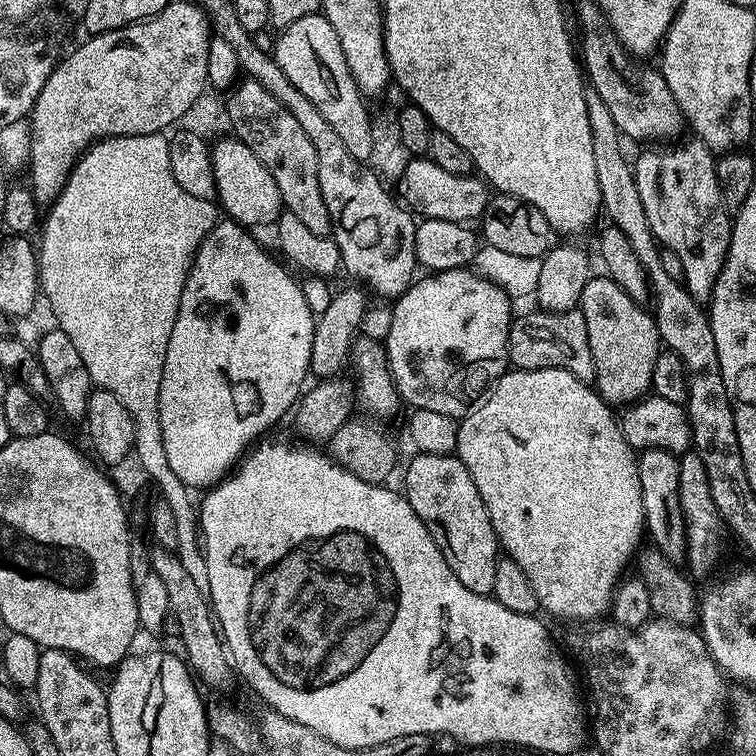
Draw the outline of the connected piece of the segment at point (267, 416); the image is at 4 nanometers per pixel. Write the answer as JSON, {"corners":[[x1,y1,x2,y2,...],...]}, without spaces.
{"corners":[[231,218,221,219,208,231,206,238,198,246,195,258,192,259,192,269,188,271,186,286,182,290,182,302,178,306,178,318,174,318,174,330,170,330,170,346,166,346,168,360,162,366,160,391,162,446,166,446,166,458,170,462,170,470,174,470,174,474,178,474,180,481,192,490,197,490,196,488,202,490,219,483,233,469,237,461,249,451,250,445,260,438,258,436,266,428,278,423,287,412,289,415,295,409,306,388,304,379,310,376,311,343,314,342,316,320,304,297,301,281,299,279,296,281,291,276,293,273,275,255,272,257,248,232,251,231,245,225]]}

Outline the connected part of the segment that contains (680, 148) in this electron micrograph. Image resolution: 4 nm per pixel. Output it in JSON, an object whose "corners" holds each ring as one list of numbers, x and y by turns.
{"corners":[[690,138,685,144,676,144,673,148,652,148,634,160,634,171,638,182,638,198,642,198,646,218,650,218,650,230,663,247,674,250,674,254,678,254,684,271,682,283,688,293,698,301,711,301,720,268,728,256,733,221,730,209,722,198,712,149,707,148,697,138]]}

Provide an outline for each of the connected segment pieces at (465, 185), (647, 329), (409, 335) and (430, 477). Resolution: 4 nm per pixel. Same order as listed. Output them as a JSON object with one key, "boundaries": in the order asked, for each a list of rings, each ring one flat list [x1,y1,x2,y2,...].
{"boundaries":[[[427,156,409,159,400,185,406,200,404,202,413,209,418,208,421,215,433,220,472,222,472,219,479,219,483,215,490,199,489,187,481,177,447,173]],[[606,274,599,275,586,282,578,307,586,318,586,334,590,334,590,354,596,367,594,387,609,405,622,406,641,399,651,389,654,362,660,357,662,341,655,315,649,309,647,312,645,305,621,284]],[[455,268,449,272,429,275,427,278,429,280,417,279,409,284,401,296,395,297,392,321,388,324,388,341,384,344,388,351,386,363,392,374,392,381,396,384,396,393,405,405,410,404,413,409,434,410,435,413,460,418,509,367,508,328,512,324,514,304,503,289,472,270]],[[417,451,404,472,402,495,410,502,414,514,422,518,426,530,434,538,446,566,454,570,458,582,479,596,491,596,494,590,494,566,502,549,496,531,486,514,482,494,470,478,470,470,455,454,434,454]]]}

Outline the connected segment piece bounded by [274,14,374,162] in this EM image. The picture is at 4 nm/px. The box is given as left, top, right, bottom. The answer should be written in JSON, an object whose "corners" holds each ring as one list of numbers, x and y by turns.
{"corners":[[322,14,298,18,294,26,283,29,275,37,274,55,278,66,282,66,282,74,286,74,286,78,290,78,290,82,294,82,294,86,298,86,298,90,318,106,322,118,330,122,346,150,350,150,354,158,368,162,373,145,374,120,368,117,365,97,346,66,342,42,338,42,338,34,334,34,334,26,330,26,328,19]]}

